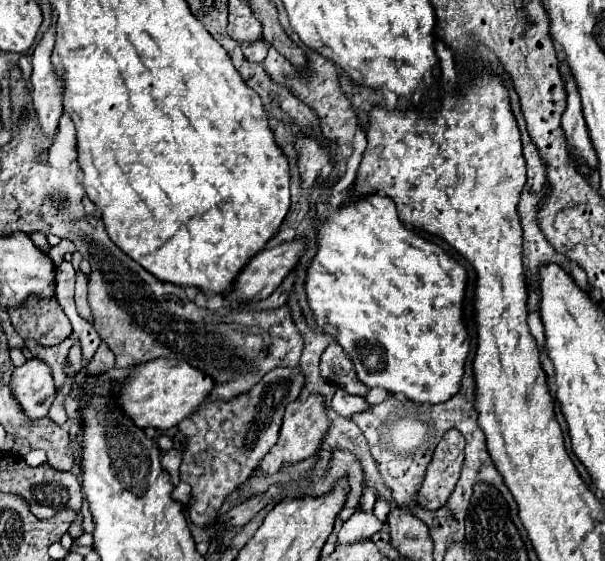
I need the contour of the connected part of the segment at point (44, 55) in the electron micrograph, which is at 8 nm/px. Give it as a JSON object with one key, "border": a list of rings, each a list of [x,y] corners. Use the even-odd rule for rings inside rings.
{"border":[[[49,27],[41,41],[37,43],[33,51],[33,73],[31,73],[31,83],[33,83],[33,109],[37,115],[37,121],[43,131],[53,135],[53,131],[59,125],[63,105],[61,105],[61,93],[63,93],[63,81],[61,77],[53,71],[51,63],[51,51],[55,43],[55,27]]]}

